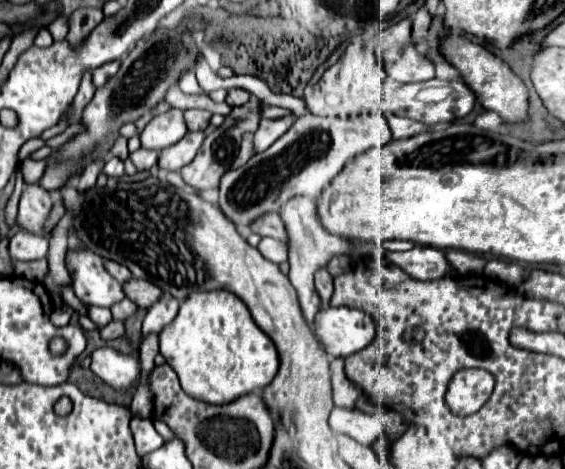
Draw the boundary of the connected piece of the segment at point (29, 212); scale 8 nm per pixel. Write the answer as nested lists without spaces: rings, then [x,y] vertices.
[[[28,184],[24,194],[20,196],[20,208],[16,224],[22,230],[50,236],[52,230],[46,230],[46,220],[52,210],[52,196],[38,184]]]

